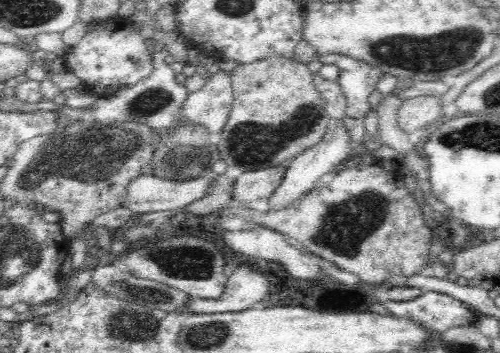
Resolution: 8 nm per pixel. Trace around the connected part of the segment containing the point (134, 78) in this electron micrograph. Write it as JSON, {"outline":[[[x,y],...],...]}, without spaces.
{"outline":[[[124,21],[117,29],[98,27],[86,32],[75,47],[68,48],[64,65],[65,69],[74,73],[88,89],[107,98],[146,79],[153,70],[152,59],[147,41],[134,28],[133,23]]]}

